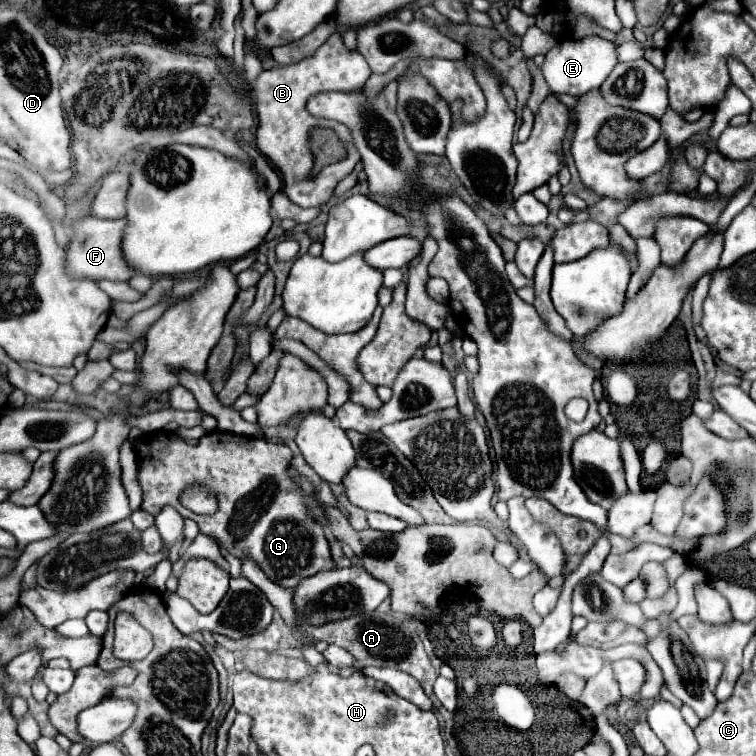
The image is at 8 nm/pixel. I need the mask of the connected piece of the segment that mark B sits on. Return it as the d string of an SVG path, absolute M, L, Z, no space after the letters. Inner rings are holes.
M332 34L310 58L284 66L284 68L272 68L264 70L258 80L254 82L254 90L258 96L256 114L258 114L258 150L268 156L283 175L284 193L294 204L302 208L318 207L326 204L330 196L334 194L334 188L340 180L344 180L356 166L358 150L352 142L352 134L348 126L342 126L338 122L330 120L316 120L306 112L308 99L316 92L330 92L330 90L342 90L342 92L358 92L368 76L372 74L370 66L366 66L366 60L358 52L350 52L344 48L340 34ZM312 128L332 128L348 146L348 158L324 166L320 174L312 180L308 180L308 174L314 166L314 156L308 150L308 134Z

